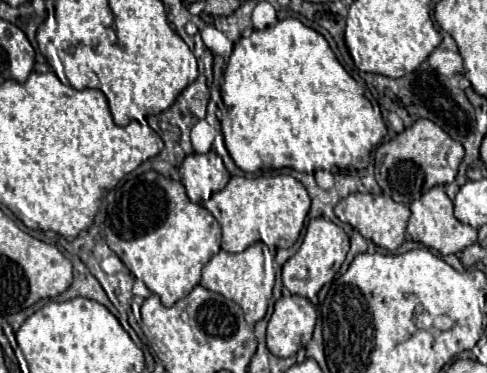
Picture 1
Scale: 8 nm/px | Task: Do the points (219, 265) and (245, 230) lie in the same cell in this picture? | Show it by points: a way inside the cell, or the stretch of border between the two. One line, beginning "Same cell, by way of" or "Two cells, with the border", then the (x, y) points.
Two cells, with the border (221, 249), (231, 253), (243, 252), (252, 244), (260, 241), (275, 253)

